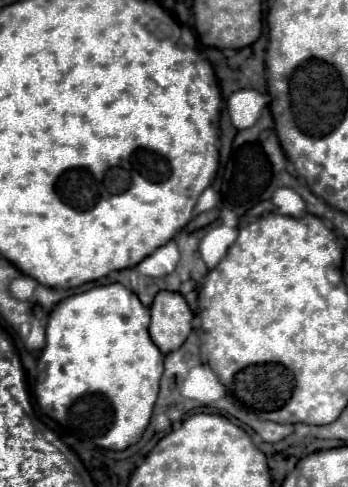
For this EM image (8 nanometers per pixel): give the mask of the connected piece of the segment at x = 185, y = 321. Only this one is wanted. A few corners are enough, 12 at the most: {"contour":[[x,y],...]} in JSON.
{"contour":[[160,291],[150,337],[160,353],[182,347],[194,314],[180,293]]}

